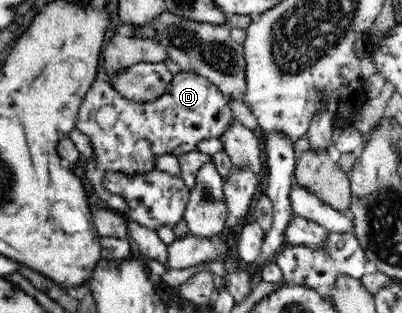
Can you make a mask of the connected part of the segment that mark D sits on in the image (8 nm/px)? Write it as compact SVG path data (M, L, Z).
M181 71L173 75L164 94L154 101L144 103L126 100L113 89L110 82L96 81L92 83L89 93L84 95L75 123L75 127L90 138L90 143L94 146L94 151L91 152L94 154L94 159L86 163L84 179L88 179L88 183L94 189L94 195L100 201L104 201L108 209L126 215L129 211L128 203L120 195L113 195L104 188L103 181L106 173L121 171L130 177L140 175L140 173L152 173L157 170L154 157L158 155L176 156L196 151L196 145L200 141L220 137L226 129L230 129L234 121L234 114L228 106L228 99L225 95L211 81L194 72Z

